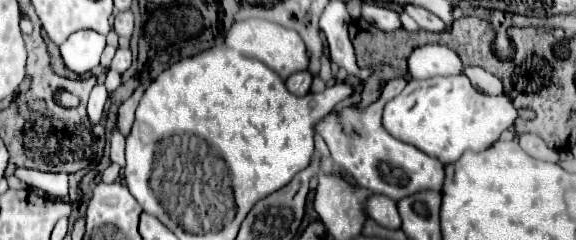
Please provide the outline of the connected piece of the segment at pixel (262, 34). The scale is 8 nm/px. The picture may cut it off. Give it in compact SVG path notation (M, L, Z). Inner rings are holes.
M249 18L249 20L243 20L243 22L235 22L225 36L225 46L231 48L231 50L239 50L241 54L247 54L251 58L261 60L273 72L277 72L283 80L287 76L291 76L293 72L307 70L307 66L309 66L309 56L307 56L307 50L305 50L301 36L295 30L279 26L279 24L269 22L269 20Z

